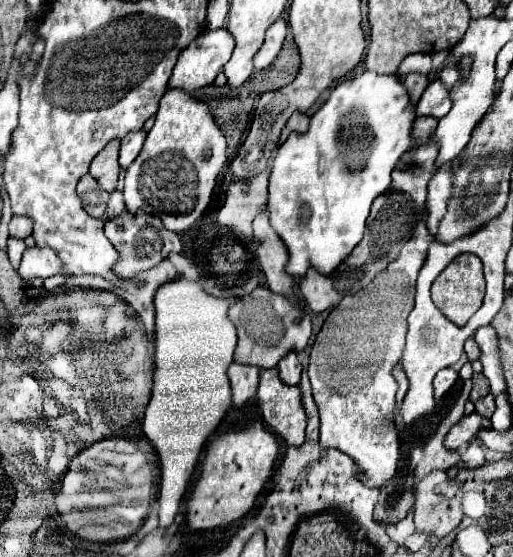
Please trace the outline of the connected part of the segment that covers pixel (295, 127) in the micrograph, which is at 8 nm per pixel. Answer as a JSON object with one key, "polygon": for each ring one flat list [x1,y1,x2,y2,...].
{"polygon":[[300,112,292,114,290,120,288,120,288,124,286,124,286,128,284,128,284,132,282,132,280,142,284,142,284,138,286,138,290,132,304,132,304,128,308,126,308,120,310,120,310,118,308,118,306,114,300,114]]}

